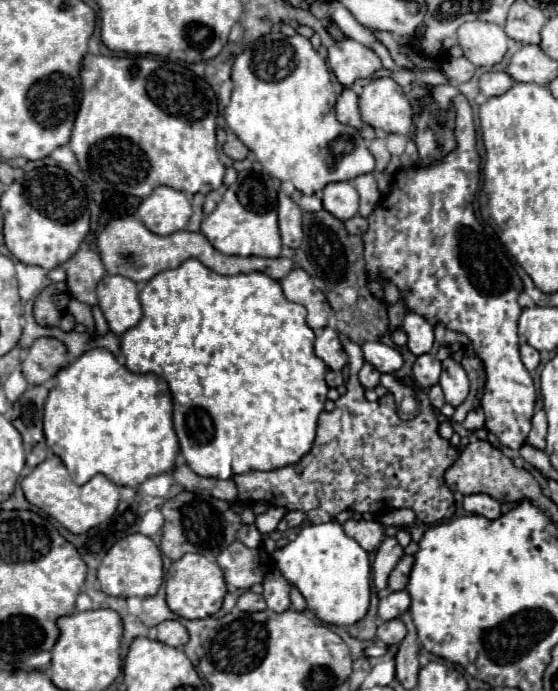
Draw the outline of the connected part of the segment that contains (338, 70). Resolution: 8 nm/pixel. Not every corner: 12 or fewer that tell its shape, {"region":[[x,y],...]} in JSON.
{"region":[[350,38],[328,48],[342,86],[382,68],[374,50]]}

